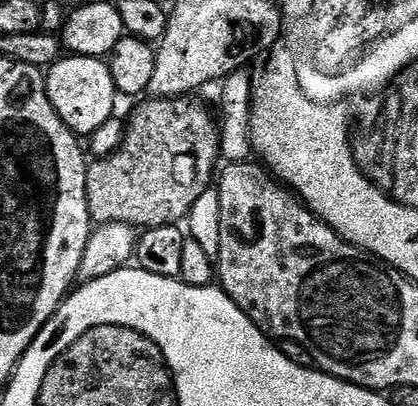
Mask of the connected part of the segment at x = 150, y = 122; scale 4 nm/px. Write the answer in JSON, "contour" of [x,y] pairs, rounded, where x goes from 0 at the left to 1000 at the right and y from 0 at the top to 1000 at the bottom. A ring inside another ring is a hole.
{"contour":[[[359,239],[340,251],[349,249],[306,291],[301,333],[292,340],[287,367],[254,392],[213,404],[206,424],[206,493],[218,542],[227,552],[301,549],[323,564],[423,552],[447,537],[469,490],[514,448],[517,414],[526,401],[526,313],[514,286],[510,293],[500,268],[488,256],[471,254],[464,239]]]}

